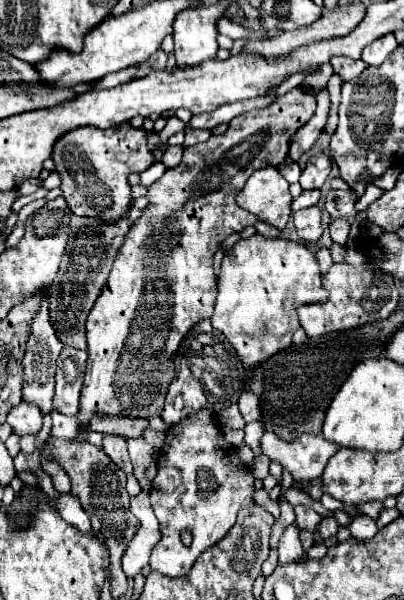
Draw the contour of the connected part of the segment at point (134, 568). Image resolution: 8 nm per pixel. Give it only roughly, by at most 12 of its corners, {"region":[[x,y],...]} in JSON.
{"region":[[147,490],[131,498],[139,519],[135,538],[123,554],[129,578],[149,564],[151,550],[161,540],[159,522]]}

